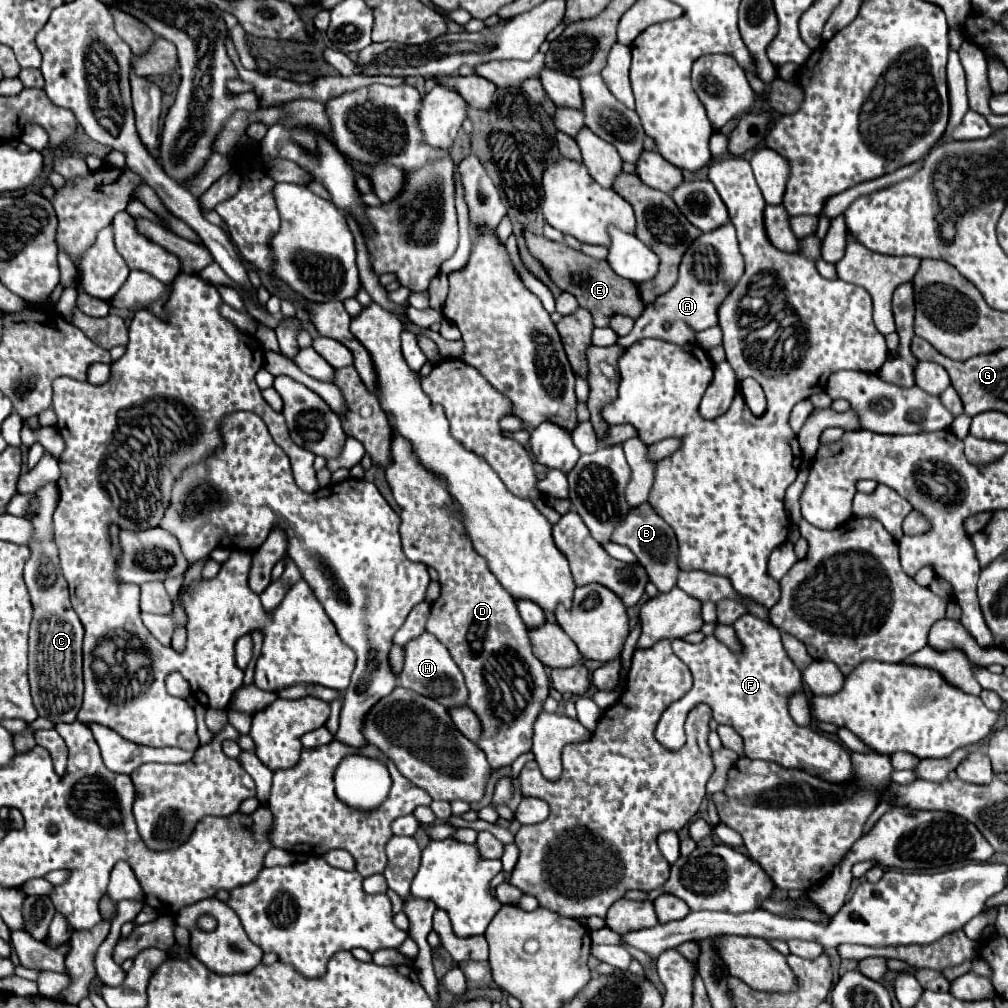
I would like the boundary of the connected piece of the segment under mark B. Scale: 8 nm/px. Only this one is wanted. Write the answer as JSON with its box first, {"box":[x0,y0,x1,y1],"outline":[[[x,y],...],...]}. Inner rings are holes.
{"box":[612,503,680,593],"outline":[[[648,503],[638,505],[628,513],[626,521],[614,531],[612,541],[620,543],[620,545],[626,545],[634,551],[636,559],[646,567],[650,581],[658,587],[660,593],[668,593],[676,585],[676,577],[680,573],[676,535],[670,529],[670,525]]]}

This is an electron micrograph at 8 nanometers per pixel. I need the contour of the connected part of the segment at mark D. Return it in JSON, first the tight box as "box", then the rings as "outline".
{"box":[386,433,550,771],"outline":[[[394,433],[390,447],[392,463],[388,463],[386,467],[386,481],[394,493],[396,503],[402,509],[400,533],[402,533],[404,553],[408,559],[422,561],[440,573],[442,589],[440,597],[432,603],[432,613],[426,631],[436,635],[438,641],[446,645],[452,659],[462,669],[470,691],[468,707],[482,721],[482,737],[478,741],[478,747],[486,753],[490,767],[496,771],[500,767],[510,765],[518,755],[530,751],[532,725],[536,723],[536,717],[540,715],[542,705],[550,695],[550,677],[546,673],[546,667],[532,653],[528,627],[518,613],[514,597],[500,585],[500,581],[496,581],[496,577],[492,577],[488,563],[484,561],[484,557],[476,553],[474,545],[468,541],[468,533],[464,533],[464,513],[460,505],[456,505],[454,497],[448,495],[448,483],[444,481],[444,477],[426,471],[418,463],[418,457],[414,455],[416,453],[412,451],[410,441]]]}

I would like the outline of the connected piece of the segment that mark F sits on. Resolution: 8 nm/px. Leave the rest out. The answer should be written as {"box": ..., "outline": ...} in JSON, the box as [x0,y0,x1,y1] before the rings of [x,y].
{"box":[654,613,854,783],"outline":[[[748,613],[734,623],[734,629],[744,645],[742,653],[732,653],[714,635],[706,637],[702,643],[688,643],[684,639],[672,641],[674,653],[692,671],[694,685],[680,701],[674,701],[662,713],[654,733],[656,741],[660,741],[660,745],[664,745],[666,749],[682,749],[686,741],[684,719],[688,711],[696,703],[706,703],[710,705],[714,721],[718,725],[730,725],[740,733],[740,737],[744,739],[746,757],[774,761],[782,767],[802,769],[834,783],[850,781],[854,775],[850,751],[842,743],[828,739],[814,729],[796,725],[790,717],[788,701],[796,693],[802,693],[804,685],[798,667],[792,663],[782,645],[780,631],[774,625]]]}

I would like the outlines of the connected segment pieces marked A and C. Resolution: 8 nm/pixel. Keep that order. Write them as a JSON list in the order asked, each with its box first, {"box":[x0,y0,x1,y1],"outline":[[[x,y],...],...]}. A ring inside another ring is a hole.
[{"box":[618,223,744,347],"outline":[[[732,223],[722,225],[710,233],[702,233],[686,251],[680,263],[680,277],[676,285],[652,301],[644,313],[636,319],[634,329],[618,339],[618,345],[632,347],[640,339],[662,339],[676,345],[694,343],[696,331],[704,331],[708,327],[718,325],[716,307],[728,297],[734,285],[740,281],[744,273],[744,257],[740,253],[740,245],[736,241],[736,229]]]},{"box":[24,483,84,723],"outline":[[[48,483],[38,493],[40,509],[32,519],[36,529],[36,539],[30,545],[32,557],[24,567],[24,581],[34,605],[34,619],[30,625],[30,687],[34,707],[40,717],[58,723],[74,723],[80,711],[80,701],[84,693],[82,681],[82,637],[84,629],[74,613],[68,599],[68,583],[64,581],[58,551],[52,543],[52,513],[58,505],[58,485]]]}]

